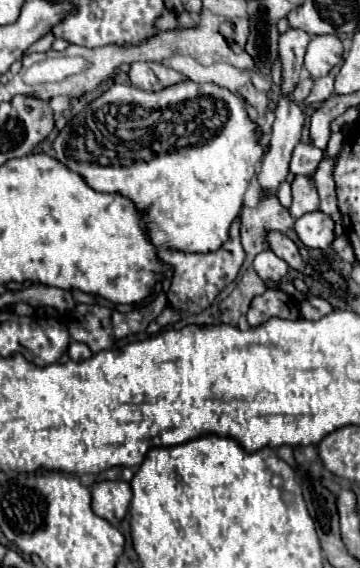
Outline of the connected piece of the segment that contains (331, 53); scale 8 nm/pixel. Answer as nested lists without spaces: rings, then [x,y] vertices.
[[[335,34],[313,36],[305,54],[305,68],[317,80],[327,76],[331,68],[335,68],[343,58],[343,42]]]

